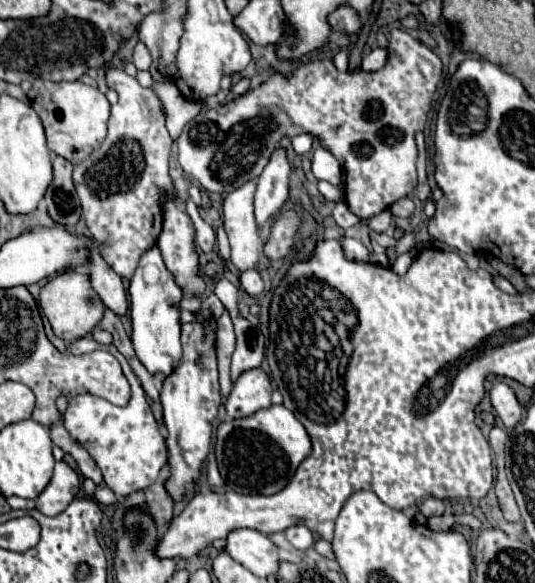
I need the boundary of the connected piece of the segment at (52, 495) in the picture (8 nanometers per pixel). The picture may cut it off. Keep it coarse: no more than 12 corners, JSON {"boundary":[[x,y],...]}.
{"boundary":[[58,461],[36,509],[62,513],[80,489],[80,477]]}

